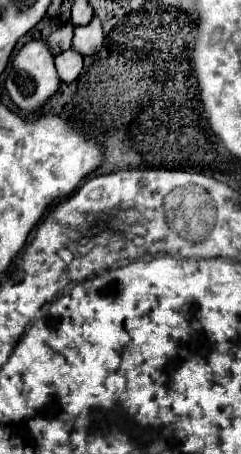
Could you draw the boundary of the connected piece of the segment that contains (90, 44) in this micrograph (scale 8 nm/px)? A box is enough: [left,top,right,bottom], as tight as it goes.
[74,16,104,56]

